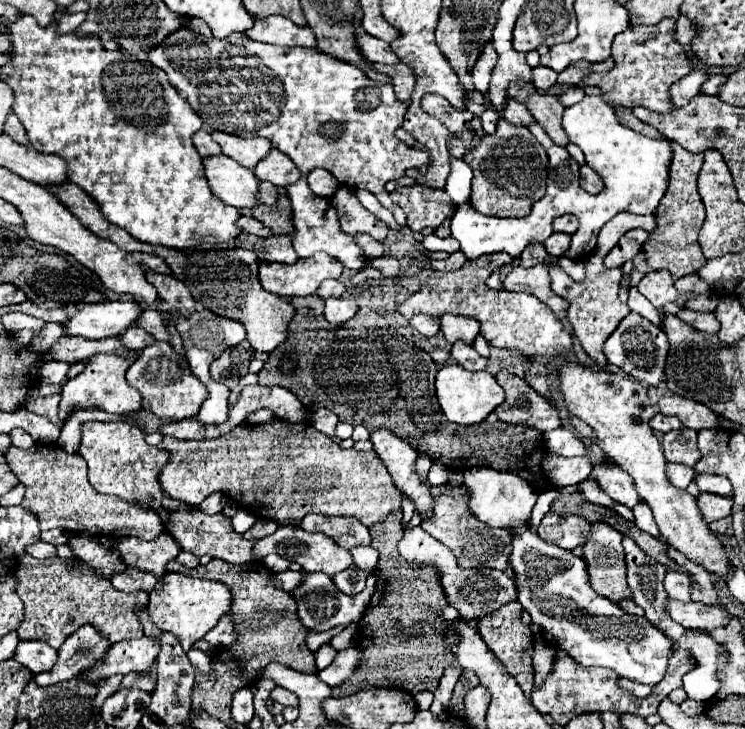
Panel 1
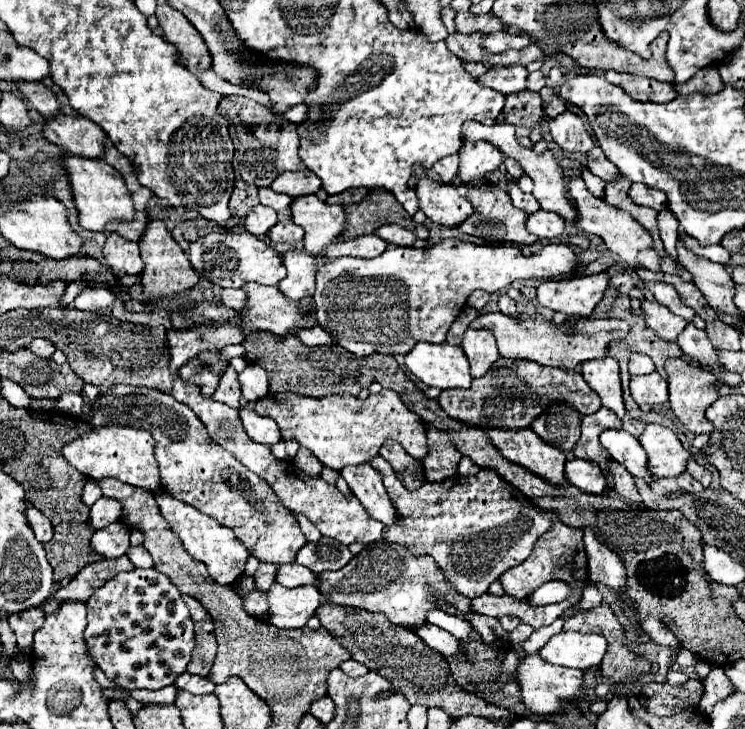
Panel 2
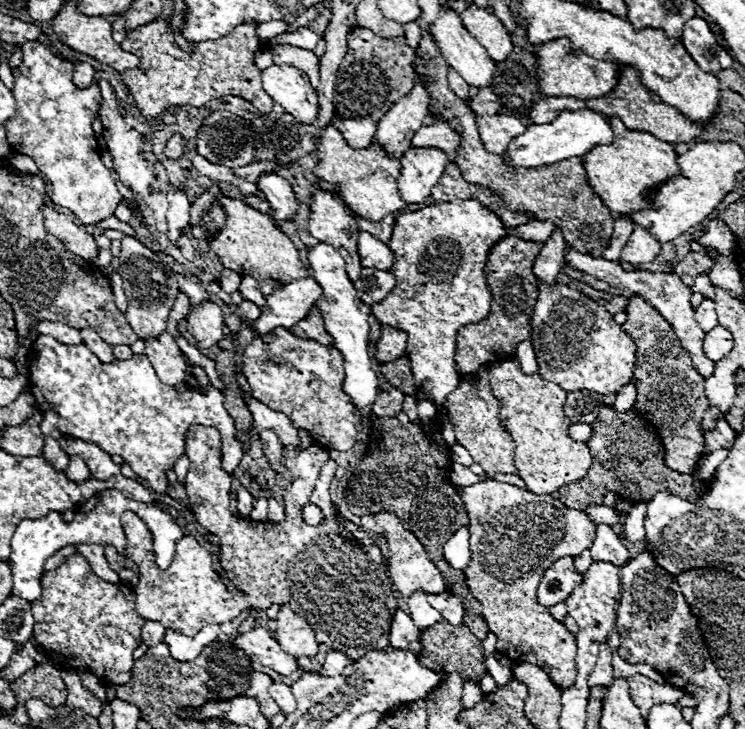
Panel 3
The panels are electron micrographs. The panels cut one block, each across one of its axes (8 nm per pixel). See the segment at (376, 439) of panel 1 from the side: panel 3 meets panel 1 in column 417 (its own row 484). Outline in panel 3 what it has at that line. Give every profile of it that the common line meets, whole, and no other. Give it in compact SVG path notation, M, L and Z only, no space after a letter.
M488 480L488 482L476 482L472 486L458 486L454 484L454 488L460 492L460 498L464 502L464 508L468 512L468 528L470 528L470 564L462 570L464 576L466 576L466 584L472 592L472 596L482 604L482 618L486 620L488 624L488 630L492 634L498 636L498 644L496 644L496 650L504 656L508 656L514 664L520 664L520 662L530 662L530 664L536 664L540 666L552 680L554 684L558 684L560 688L570 688L576 680L576 666L574 666L574 658L576 658L576 638L566 630L566 626L558 620L552 618L552 614L548 612L548 608L540 606L538 600L536 600L536 588L538 588L538 582L544 574L544 570L554 564L554 560L562 558L562 556L578 556L584 548L590 548L592 546L592 540L594 540L594 530L596 530L596 524L588 518L588 514L584 510L574 510L574 508L568 508L566 504L562 504L560 500L556 500L554 496L546 496L546 494L532 494L528 490L520 490L518 486L512 486L512 484L504 484L504 482L498 482L498 480Z

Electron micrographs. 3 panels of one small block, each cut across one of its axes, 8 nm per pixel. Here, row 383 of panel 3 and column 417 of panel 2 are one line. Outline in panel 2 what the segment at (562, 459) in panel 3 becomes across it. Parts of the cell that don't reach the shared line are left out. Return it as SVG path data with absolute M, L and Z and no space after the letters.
M374 456L370 460L370 464L376 470L380 470L388 496L390 496L392 504L396 506L396 510L400 512L400 524L386 528L384 540L404 544L418 554L430 554L436 560L436 564L440 566L440 570L444 572L444 576L448 578L448 582L452 582L452 586L468 598L486 594L490 582L498 580L508 568L524 562L524 558L528 558L528 554L532 552L536 540L552 526L554 520L560 520L560 516L556 512L534 506L512 484L508 484L504 478L500 478L494 470L488 470L488 468L482 468L474 476L456 474L442 482L424 482L422 488L410 492L396 478L392 466L382 456Z

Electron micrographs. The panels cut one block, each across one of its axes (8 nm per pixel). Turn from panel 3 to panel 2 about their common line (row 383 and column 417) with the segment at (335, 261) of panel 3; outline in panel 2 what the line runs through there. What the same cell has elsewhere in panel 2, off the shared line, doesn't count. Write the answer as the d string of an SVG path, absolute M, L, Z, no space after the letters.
M420 342L406 354L406 368L426 386L470 388L472 376L464 350L460 346Z

